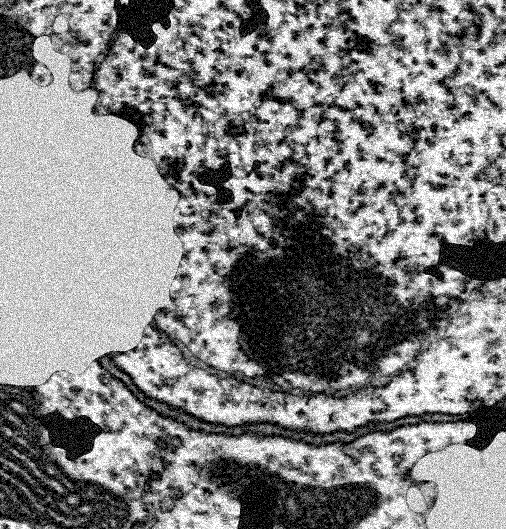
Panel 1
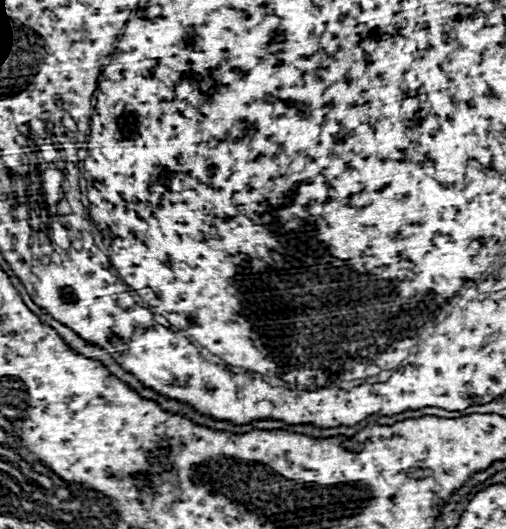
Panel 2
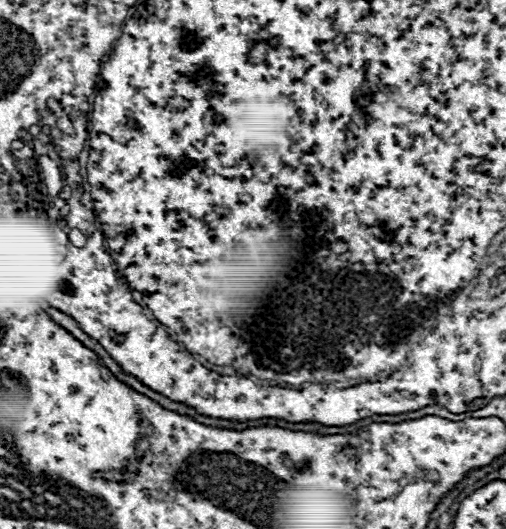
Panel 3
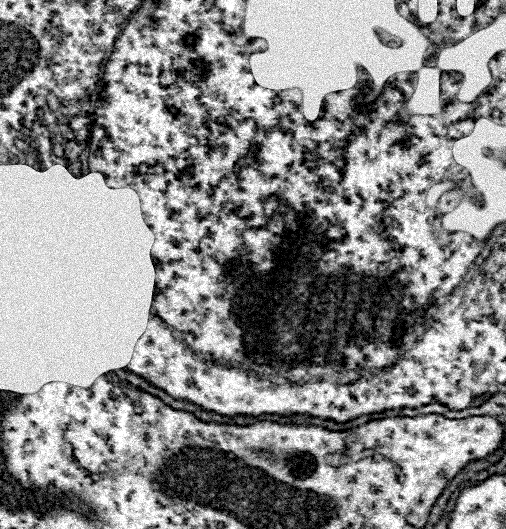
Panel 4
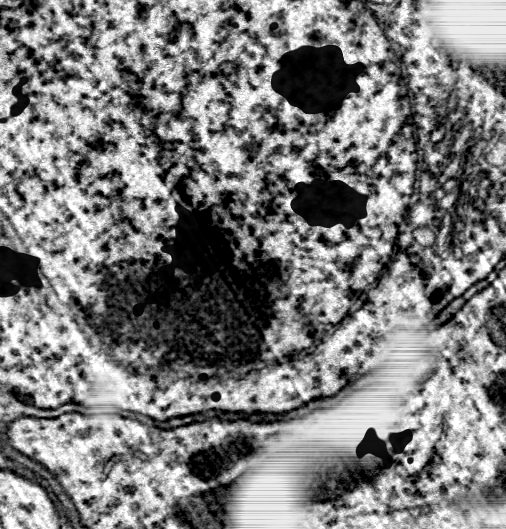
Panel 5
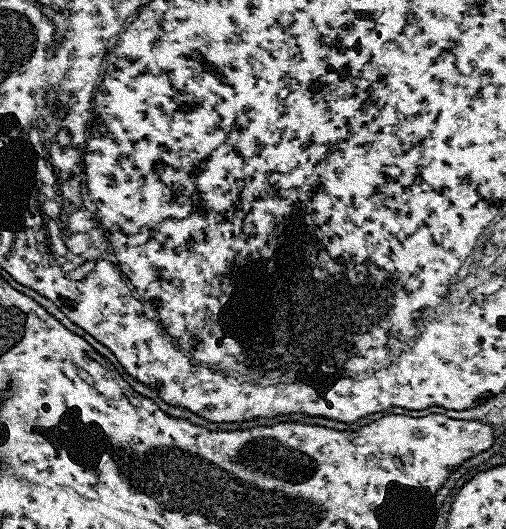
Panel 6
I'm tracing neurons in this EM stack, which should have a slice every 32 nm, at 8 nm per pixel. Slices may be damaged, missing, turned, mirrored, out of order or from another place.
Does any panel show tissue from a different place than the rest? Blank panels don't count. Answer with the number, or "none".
none

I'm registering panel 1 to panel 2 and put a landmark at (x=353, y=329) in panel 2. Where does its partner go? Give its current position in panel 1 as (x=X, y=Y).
(x=350, y=330)

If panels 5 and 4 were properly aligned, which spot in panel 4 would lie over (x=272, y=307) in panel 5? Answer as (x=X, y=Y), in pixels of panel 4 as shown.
(x=233, y=307)

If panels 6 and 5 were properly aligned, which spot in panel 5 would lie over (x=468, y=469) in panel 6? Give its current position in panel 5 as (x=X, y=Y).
(x=40, y=472)

